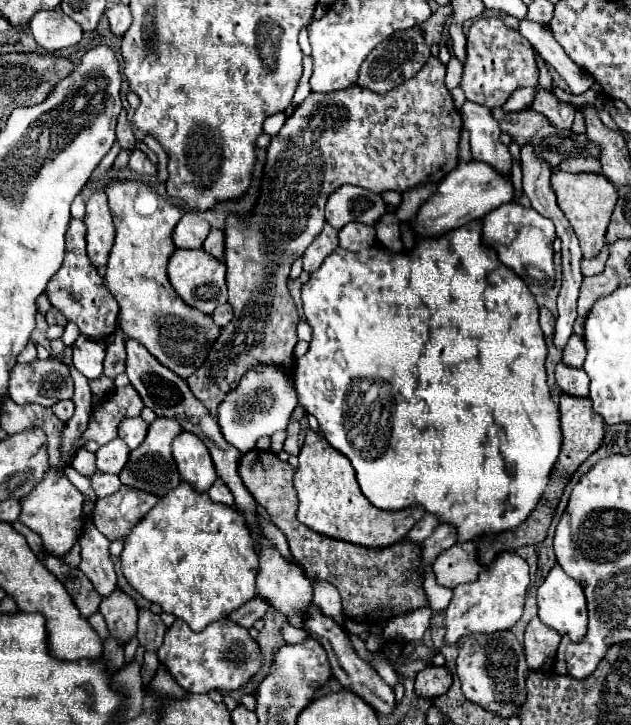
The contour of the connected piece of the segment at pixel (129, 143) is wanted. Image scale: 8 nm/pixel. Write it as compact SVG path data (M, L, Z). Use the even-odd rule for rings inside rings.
M122 109L120 117L118 117L118 125L116 125L116 141L120 145L120 149L134 149L136 145L136 137L132 133L132 123L126 117L126 109Z

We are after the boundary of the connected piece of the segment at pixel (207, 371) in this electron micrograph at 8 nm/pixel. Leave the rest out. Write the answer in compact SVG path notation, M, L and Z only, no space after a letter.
M430 57L418 75L384 95L362 89L358 85L332 93L310 93L304 103L298 105L288 117L282 131L272 137L254 217L248 223L234 217L226 221L224 263L228 267L228 303L234 309L234 319L222 327L204 365L186 379L190 391L194 391L194 395L204 403L214 419L218 415L218 405L234 387L238 387L240 379L250 367L276 365L282 367L284 373L294 373L294 345L298 341L296 325L300 319L288 293L286 281L294 259L304 255L306 247L324 227L324 203L328 195L346 183L366 187L374 193L382 193L386 189L402 193L410 187L428 183L428 177L430 181L440 183L456 167L462 117L460 111L456 111L454 99L444 85L444 73L446 67L436 57Z

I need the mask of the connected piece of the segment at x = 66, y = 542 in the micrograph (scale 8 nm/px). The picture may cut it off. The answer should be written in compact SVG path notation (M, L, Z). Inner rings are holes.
M50 471L50 475L46 475L46 479L38 483L38 487L34 487L34 491L26 495L26 499L20 501L22 513L18 521L22 521L26 527L30 527L34 533L42 537L44 549L48 549L56 557L64 557L72 549L72 545L76 543L84 527L82 501L84 501L84 495L68 479Z

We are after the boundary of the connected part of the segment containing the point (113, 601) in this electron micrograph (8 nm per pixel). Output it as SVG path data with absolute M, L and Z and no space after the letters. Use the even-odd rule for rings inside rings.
M114 589L112 595L104 597L100 605L100 613L106 619L112 637L118 637L120 641L128 641L136 633L138 607L134 599L124 591Z

